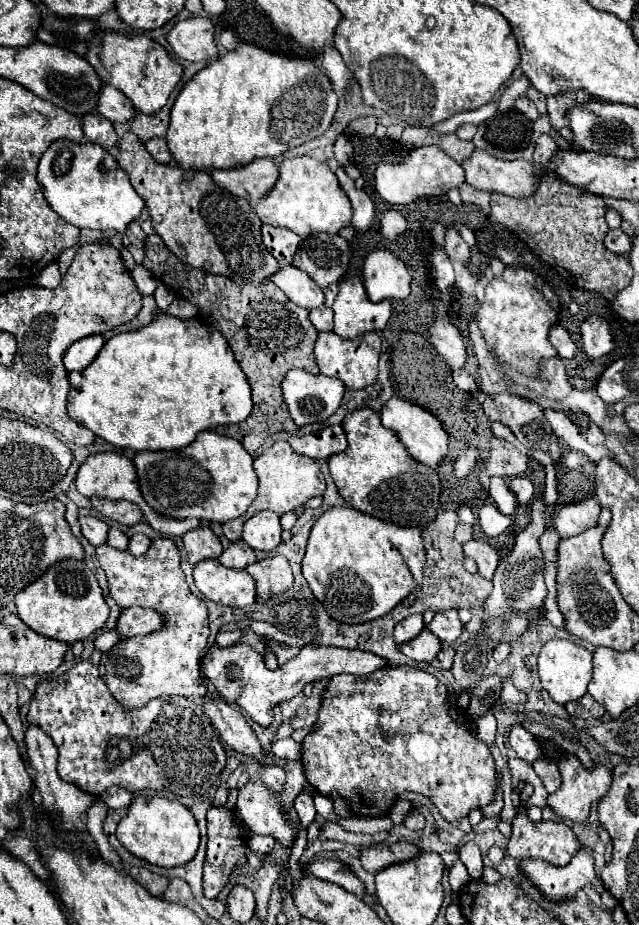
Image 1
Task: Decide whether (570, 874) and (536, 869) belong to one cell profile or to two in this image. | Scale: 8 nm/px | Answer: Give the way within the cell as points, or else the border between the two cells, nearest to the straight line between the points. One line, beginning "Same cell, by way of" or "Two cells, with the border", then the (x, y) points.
Same cell, by way of (563, 875)

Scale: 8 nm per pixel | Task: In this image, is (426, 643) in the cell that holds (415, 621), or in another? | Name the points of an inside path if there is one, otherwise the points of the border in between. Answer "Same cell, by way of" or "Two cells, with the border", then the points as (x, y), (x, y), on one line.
Two cells, with the border (398, 645), (414, 640), (426, 627)

